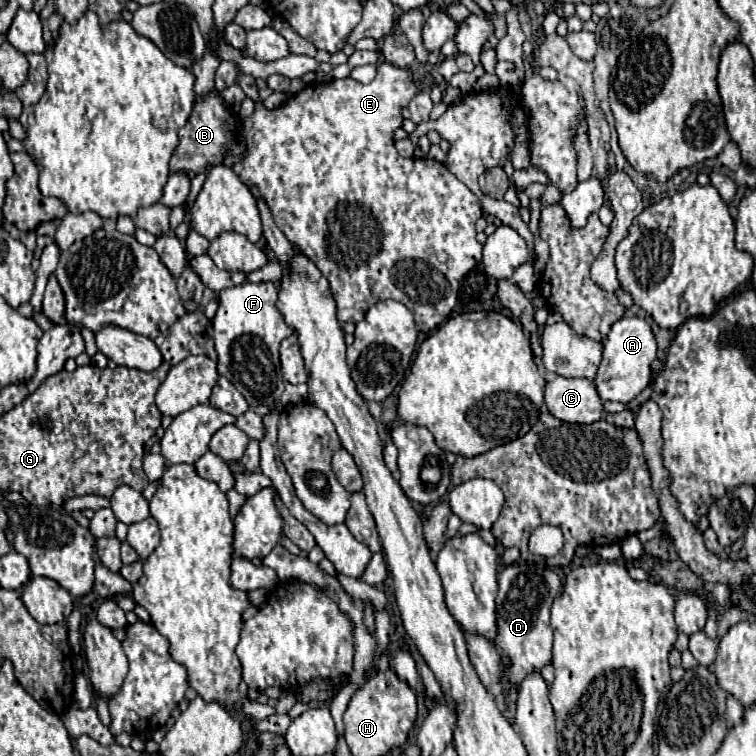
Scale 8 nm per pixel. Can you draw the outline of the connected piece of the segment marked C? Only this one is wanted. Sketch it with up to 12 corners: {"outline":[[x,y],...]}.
{"outline":[[556,376],[546,406],[562,422],[592,424],[602,400],[588,378]]}

